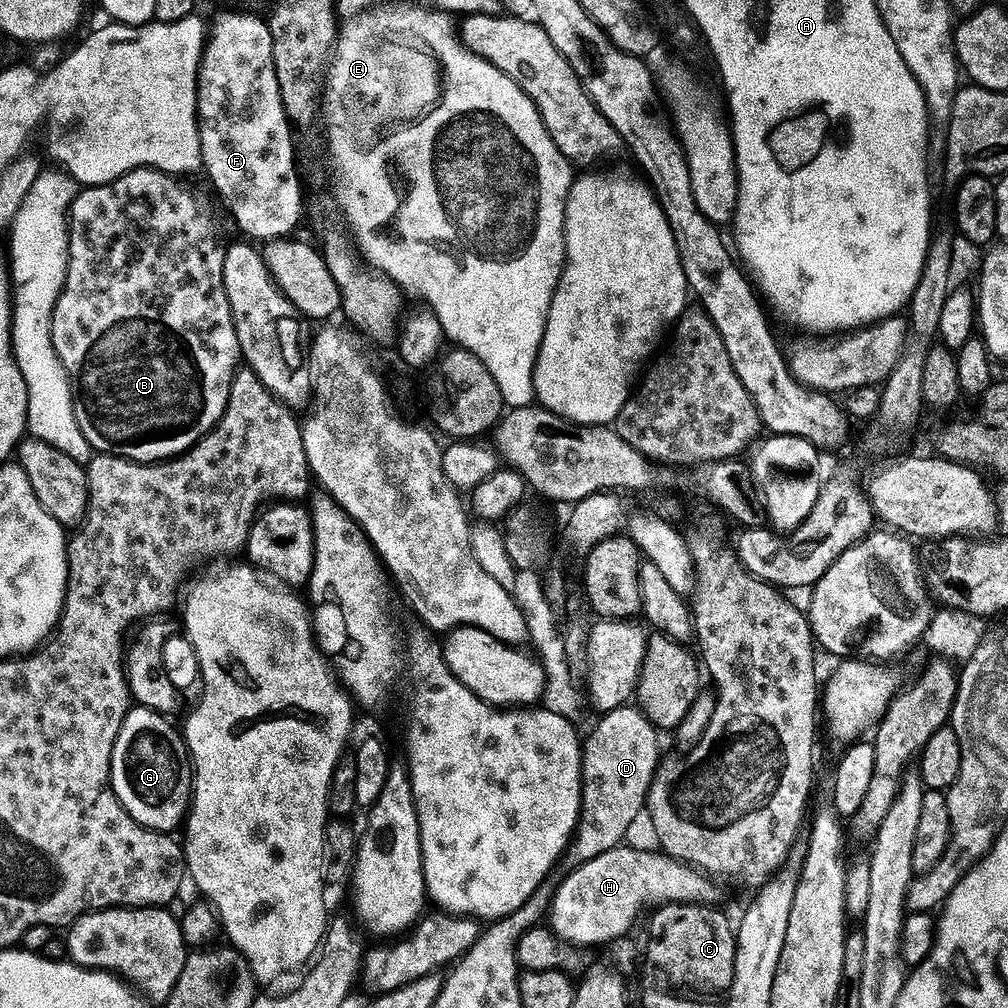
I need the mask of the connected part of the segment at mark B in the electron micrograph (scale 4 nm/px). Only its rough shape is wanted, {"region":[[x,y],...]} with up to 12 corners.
{"region":[[84,188],[52,345],[93,453],[175,460],[242,364],[211,206]]}

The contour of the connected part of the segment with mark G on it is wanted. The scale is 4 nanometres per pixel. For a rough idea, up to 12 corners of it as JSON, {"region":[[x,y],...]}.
{"region":[[134,706],[112,788],[144,829],[171,835],[191,808],[183,735]]}

